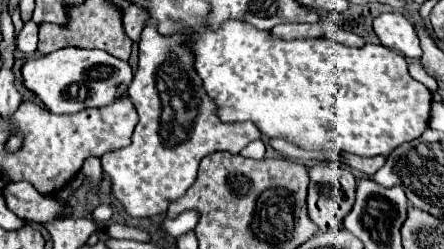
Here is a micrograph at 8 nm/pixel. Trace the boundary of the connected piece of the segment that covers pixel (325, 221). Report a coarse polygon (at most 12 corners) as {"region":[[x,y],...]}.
{"region":[[313,165],[307,213],[321,233],[345,229],[355,203],[349,169]]}

